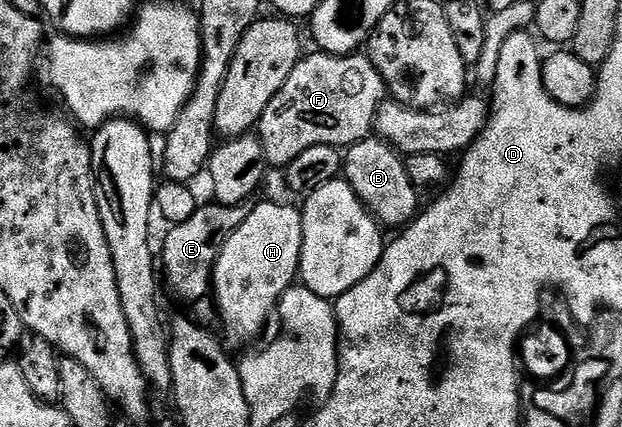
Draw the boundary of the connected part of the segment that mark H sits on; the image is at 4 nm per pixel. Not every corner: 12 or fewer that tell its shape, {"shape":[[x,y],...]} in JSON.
{"shape":[[252,206],[212,274],[223,325],[264,330],[300,273],[302,213]]}

